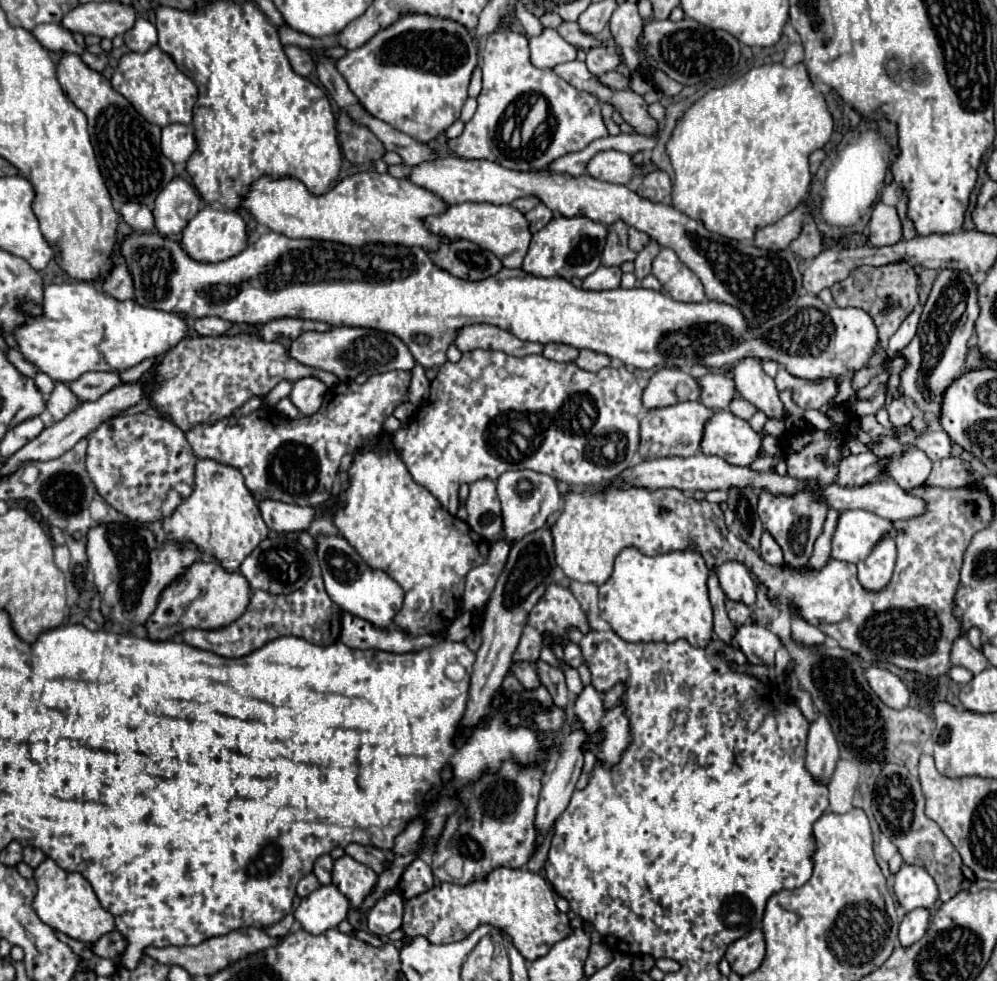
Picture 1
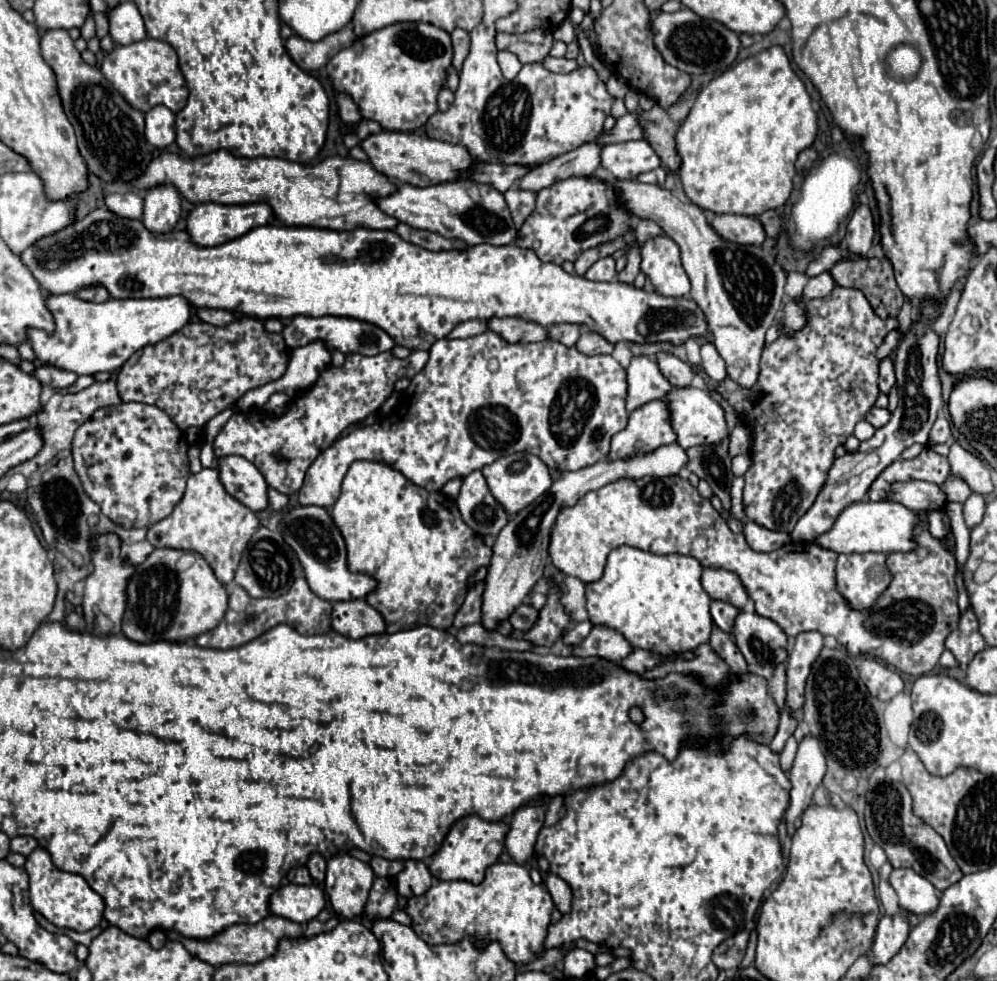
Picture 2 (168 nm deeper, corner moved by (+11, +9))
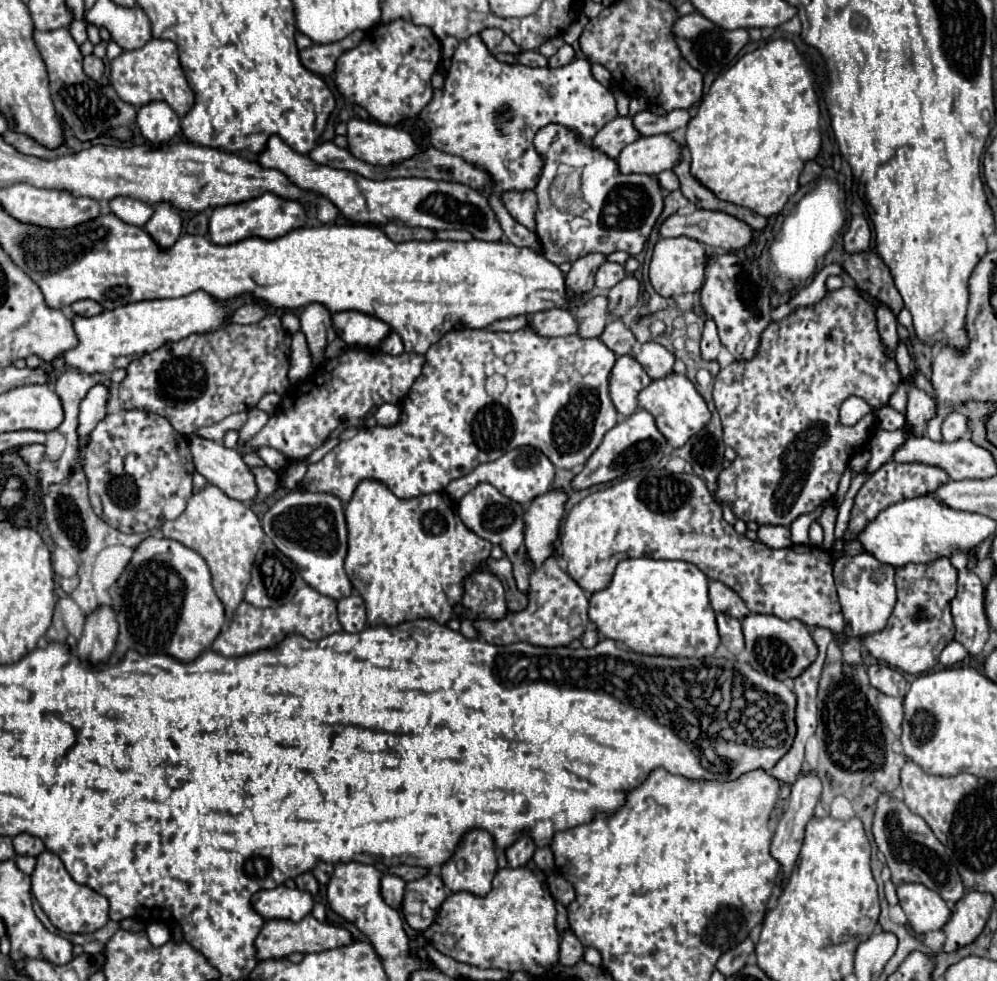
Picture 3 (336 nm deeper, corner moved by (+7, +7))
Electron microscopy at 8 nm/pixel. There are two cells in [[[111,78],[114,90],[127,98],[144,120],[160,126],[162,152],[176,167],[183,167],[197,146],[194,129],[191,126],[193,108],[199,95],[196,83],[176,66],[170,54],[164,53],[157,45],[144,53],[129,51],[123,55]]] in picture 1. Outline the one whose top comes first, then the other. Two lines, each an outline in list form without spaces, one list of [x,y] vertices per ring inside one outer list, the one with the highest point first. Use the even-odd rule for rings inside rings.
[[[157,45],[144,53],[129,51],[123,55],[111,78],[114,90],[127,98],[147,122],[161,129],[174,123],[191,125],[199,95],[196,83],[176,66],[170,54],[164,53]]]
[[[168,124],[161,129],[161,150],[176,167],[183,167],[196,150],[194,129],[189,124]]]

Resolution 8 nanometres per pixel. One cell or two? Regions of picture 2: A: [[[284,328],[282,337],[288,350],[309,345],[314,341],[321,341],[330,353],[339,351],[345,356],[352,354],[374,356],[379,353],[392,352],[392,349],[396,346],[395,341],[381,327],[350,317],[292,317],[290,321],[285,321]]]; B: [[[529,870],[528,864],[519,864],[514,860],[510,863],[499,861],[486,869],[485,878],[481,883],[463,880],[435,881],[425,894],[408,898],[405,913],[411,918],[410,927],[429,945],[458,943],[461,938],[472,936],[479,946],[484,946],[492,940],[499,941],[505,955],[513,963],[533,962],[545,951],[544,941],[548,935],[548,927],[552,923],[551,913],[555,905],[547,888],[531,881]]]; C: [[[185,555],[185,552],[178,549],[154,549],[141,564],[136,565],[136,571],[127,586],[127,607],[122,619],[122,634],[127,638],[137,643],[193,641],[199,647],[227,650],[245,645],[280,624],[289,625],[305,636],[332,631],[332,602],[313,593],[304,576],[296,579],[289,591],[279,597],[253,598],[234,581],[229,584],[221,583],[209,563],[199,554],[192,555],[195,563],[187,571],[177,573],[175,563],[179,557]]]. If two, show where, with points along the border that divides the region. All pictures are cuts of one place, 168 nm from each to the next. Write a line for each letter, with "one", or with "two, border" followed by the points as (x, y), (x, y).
A: one
B: one
C: two, border (226, 584), (228, 602), (225, 613), (213, 628), (201, 632), (193, 640)

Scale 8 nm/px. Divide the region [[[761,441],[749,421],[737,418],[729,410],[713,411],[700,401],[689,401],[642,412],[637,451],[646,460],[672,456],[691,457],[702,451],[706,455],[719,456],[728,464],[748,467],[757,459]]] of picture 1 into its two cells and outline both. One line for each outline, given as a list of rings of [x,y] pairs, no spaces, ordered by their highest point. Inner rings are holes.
[[[700,401],[681,402],[673,406],[646,410],[640,417],[640,444],[637,451],[646,460],[694,456],[700,451],[704,423],[712,414],[713,410]]]
[[[716,410],[704,423],[700,451],[719,456],[728,464],[748,467],[757,459],[761,441],[749,421],[737,418],[729,410]]]

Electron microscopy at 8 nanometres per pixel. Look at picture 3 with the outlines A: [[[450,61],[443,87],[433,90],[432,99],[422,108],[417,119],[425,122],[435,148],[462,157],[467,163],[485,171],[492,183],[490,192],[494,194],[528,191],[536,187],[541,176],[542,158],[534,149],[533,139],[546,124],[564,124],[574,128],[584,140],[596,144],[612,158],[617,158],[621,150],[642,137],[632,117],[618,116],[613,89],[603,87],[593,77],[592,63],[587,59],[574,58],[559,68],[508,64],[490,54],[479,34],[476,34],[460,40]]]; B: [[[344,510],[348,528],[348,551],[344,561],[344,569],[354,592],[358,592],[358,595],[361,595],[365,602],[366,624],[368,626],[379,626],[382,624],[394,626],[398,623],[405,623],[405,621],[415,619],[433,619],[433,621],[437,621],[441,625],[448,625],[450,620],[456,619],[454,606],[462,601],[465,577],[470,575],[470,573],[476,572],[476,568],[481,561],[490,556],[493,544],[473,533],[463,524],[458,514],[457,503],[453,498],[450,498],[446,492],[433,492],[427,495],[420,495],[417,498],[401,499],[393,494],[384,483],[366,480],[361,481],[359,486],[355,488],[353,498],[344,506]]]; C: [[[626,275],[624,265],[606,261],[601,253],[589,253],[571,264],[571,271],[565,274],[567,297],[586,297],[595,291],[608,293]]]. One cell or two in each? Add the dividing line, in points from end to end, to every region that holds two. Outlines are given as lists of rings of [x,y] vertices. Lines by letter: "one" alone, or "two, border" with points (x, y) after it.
A: two, border (617, 116), (609, 120), (592, 137), (592, 140)
B: one
C: two, border (606, 262), (595, 272), (594, 284), (596, 290)

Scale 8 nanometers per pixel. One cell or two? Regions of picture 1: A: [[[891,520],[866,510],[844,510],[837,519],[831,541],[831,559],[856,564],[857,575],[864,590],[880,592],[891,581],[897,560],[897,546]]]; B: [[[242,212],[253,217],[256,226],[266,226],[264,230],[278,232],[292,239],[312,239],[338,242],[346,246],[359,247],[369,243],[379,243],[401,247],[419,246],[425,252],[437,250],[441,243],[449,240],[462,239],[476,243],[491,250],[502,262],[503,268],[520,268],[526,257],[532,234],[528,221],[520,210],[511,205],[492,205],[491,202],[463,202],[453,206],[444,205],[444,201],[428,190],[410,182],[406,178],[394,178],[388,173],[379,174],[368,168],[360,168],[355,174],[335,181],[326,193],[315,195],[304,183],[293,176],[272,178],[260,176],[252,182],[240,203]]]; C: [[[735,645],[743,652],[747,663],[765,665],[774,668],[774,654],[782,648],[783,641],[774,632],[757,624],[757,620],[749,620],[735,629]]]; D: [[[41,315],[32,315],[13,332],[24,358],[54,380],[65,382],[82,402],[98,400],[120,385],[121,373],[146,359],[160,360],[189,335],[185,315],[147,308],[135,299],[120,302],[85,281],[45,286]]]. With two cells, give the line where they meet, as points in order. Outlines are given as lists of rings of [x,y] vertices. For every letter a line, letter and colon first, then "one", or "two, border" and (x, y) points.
A: two, border (892, 535), (886, 535), (864, 559), (855, 563)
B: two, border (447, 206), (438, 213), (429, 215), (423, 224), (435, 235), (450, 239)
C: one
D: two, border (120, 373), (114, 371), (88, 371), (67, 383)

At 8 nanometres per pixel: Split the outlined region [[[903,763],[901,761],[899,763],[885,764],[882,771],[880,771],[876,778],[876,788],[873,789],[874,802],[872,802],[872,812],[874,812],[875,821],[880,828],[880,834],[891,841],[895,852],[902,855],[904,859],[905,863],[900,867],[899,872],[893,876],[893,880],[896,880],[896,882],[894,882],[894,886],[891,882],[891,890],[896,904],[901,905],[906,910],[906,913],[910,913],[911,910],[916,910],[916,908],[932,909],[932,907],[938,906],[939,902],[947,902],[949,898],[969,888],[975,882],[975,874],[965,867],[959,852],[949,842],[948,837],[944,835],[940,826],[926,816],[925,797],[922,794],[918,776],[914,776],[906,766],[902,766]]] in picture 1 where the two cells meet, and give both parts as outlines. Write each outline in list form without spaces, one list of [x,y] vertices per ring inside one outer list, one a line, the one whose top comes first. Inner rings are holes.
[[[904,762],[885,764],[876,778],[872,812],[880,828],[880,834],[891,841],[895,852],[902,855],[905,864],[924,868],[936,882],[939,902],[944,903],[966,890],[975,882],[975,874],[965,867],[959,852],[949,842],[940,826],[925,814],[925,797],[918,782]]]
[[[903,864],[891,882],[892,894],[899,904],[910,913],[916,908],[932,909],[939,904],[939,891],[934,878],[920,866]]]

